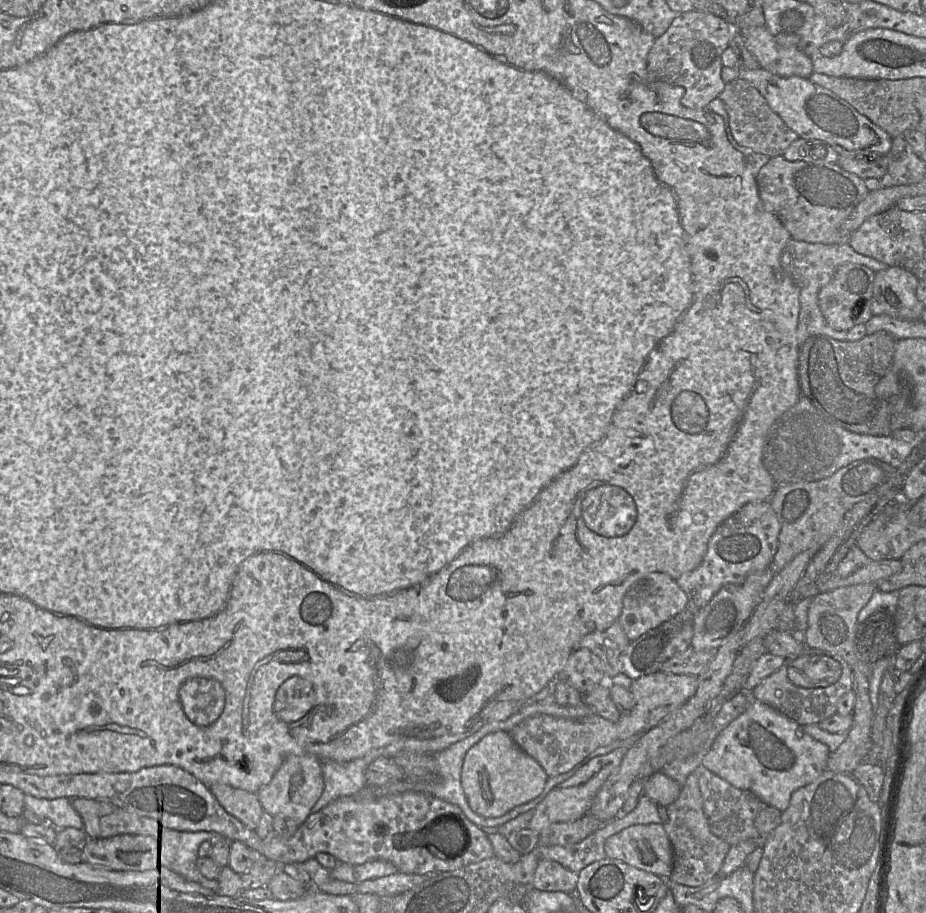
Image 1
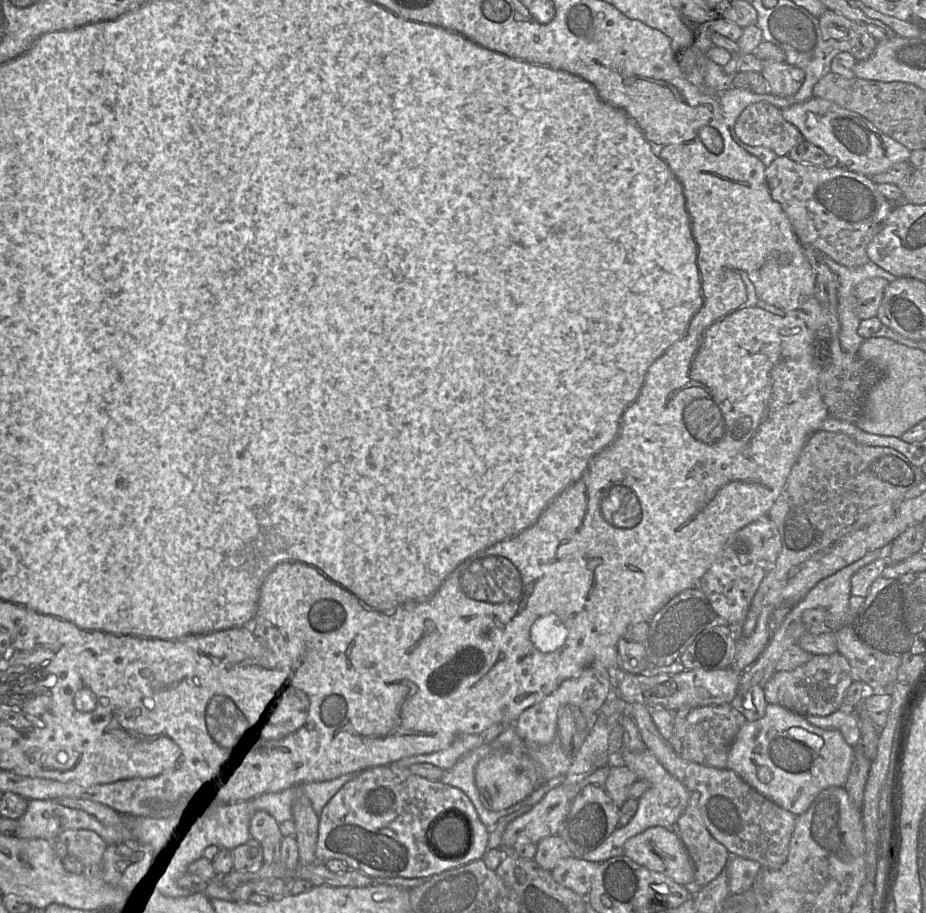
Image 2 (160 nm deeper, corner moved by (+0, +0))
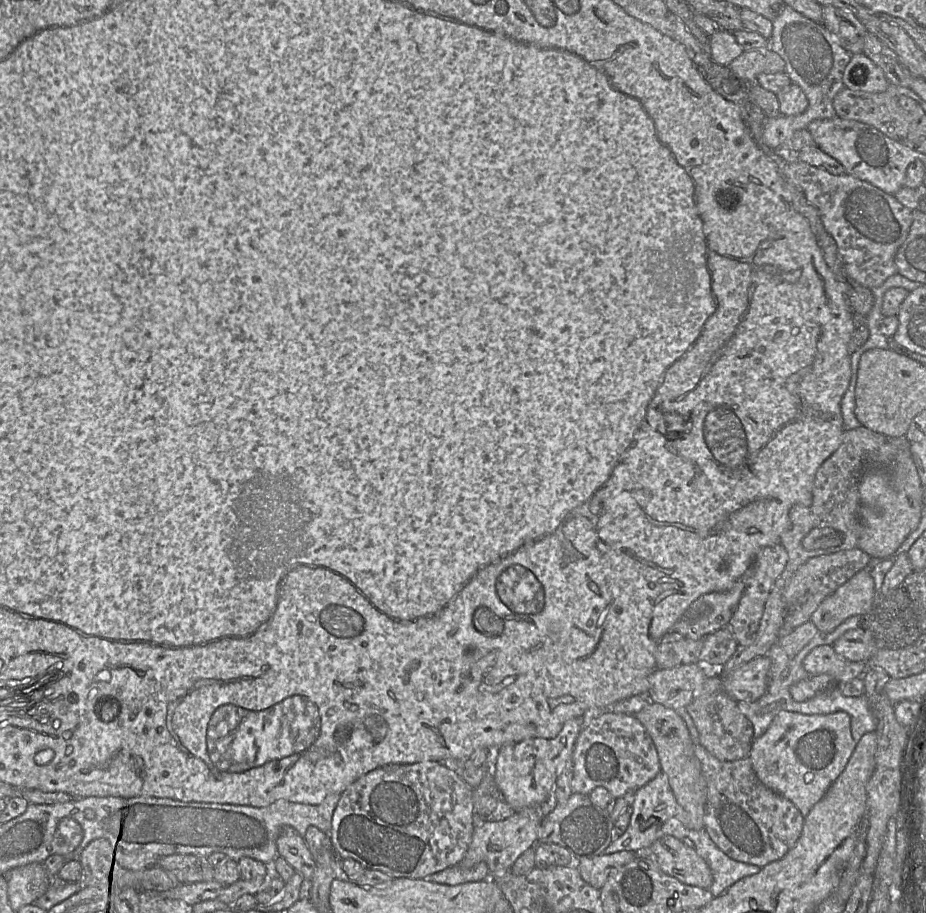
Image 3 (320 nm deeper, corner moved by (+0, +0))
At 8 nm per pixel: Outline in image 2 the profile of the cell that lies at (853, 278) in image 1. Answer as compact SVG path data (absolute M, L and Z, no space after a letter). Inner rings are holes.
M873 277L855 287L856 314L861 321L877 315L885 288L889 283L882 277Z

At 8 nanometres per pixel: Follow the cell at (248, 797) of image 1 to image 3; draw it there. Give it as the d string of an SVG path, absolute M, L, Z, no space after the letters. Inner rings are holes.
M284 827L276 844L278 858L286 860L304 879L312 878L315 860L301 835L291 827Z

